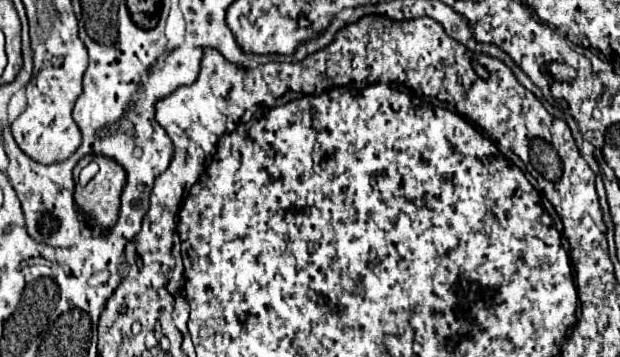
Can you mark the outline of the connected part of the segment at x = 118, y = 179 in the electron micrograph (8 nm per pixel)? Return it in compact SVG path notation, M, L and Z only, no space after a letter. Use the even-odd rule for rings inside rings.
M84 156L76 168L76 190L74 190L74 202L76 208L84 212L92 220L94 226L100 226L102 232L114 228L118 222L118 208L120 208L120 192L126 182L124 170L110 158L102 156ZM88 162L96 162L100 166L100 172L88 182L88 186L78 184L78 174Z

